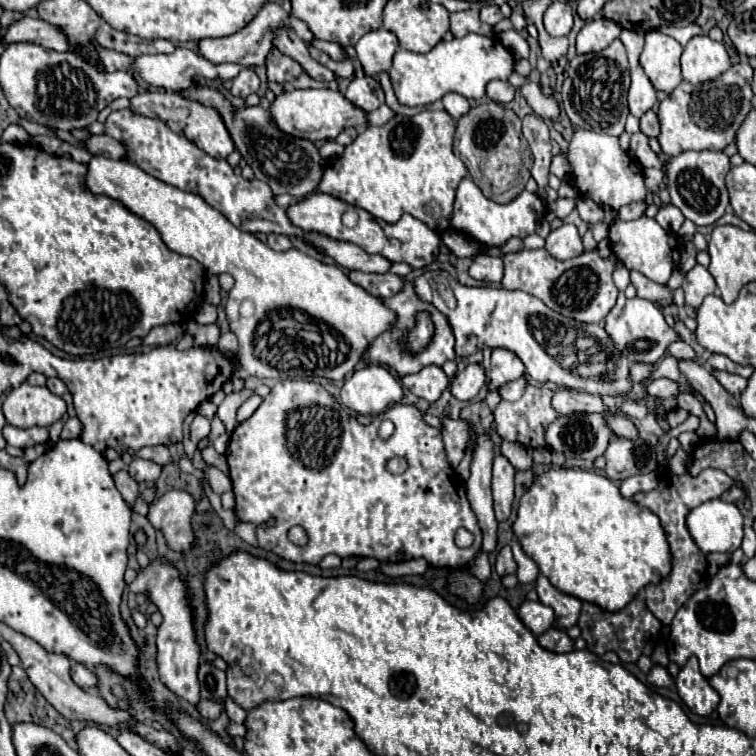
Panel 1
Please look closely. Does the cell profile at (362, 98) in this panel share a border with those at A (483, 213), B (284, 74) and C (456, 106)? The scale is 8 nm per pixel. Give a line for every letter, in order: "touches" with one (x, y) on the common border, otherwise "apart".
A: apart
B: apart
C: apart

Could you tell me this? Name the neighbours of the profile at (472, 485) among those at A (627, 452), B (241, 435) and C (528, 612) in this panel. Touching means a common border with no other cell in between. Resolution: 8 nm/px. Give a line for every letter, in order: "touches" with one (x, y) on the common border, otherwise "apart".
A: apart
B: touches (475, 515)
C: apart

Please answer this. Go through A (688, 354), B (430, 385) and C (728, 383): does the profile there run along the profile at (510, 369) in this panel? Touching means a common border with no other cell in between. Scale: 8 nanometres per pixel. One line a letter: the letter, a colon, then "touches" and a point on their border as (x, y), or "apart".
A: apart
B: apart
C: apart

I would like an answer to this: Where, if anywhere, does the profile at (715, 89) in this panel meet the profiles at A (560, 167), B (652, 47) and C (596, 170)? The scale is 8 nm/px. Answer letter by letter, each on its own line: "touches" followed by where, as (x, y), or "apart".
A: apart
B: touches (675, 87)
C: apart

